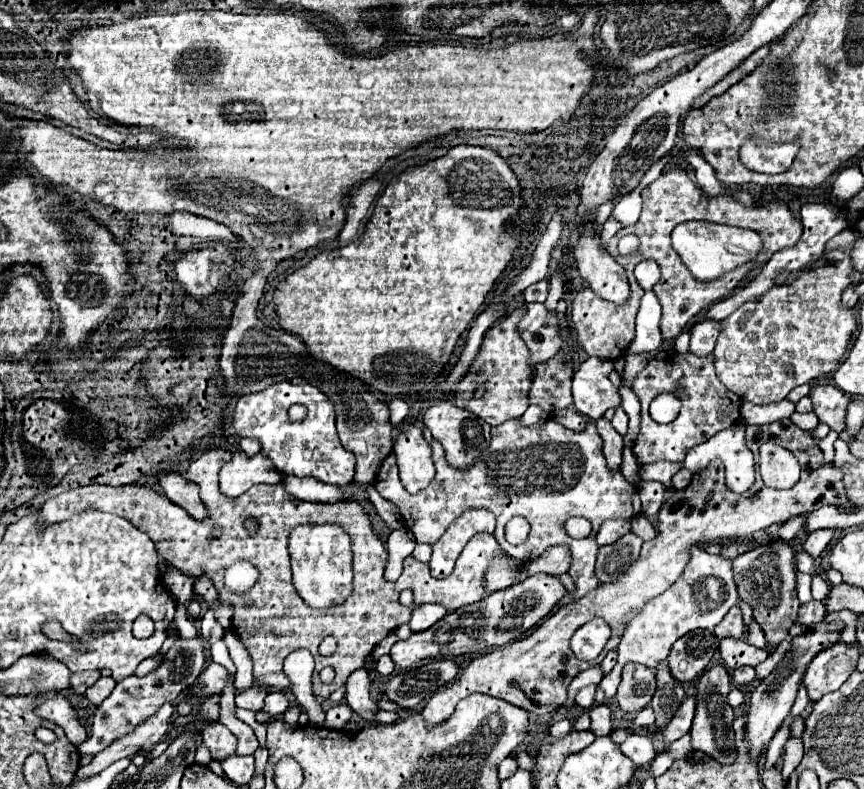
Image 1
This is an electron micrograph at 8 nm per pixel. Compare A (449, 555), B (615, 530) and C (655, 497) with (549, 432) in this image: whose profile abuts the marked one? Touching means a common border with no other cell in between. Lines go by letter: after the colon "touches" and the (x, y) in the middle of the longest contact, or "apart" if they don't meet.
A: touches (462, 513)
B: touches (606, 521)
C: touches (639, 497)

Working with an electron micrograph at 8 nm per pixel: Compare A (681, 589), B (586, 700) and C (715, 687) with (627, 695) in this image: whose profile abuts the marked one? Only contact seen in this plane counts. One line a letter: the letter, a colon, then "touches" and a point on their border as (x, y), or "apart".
A: touches (622, 669)
B: apart
C: apart

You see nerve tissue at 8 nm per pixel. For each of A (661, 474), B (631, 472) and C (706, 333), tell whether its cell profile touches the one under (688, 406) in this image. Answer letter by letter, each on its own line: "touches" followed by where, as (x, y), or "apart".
A: touches (662, 460)
B: touches (635, 457)
C: touches (699, 355)

